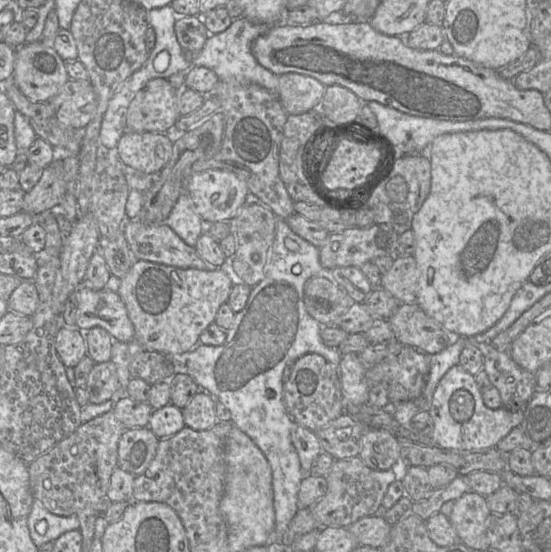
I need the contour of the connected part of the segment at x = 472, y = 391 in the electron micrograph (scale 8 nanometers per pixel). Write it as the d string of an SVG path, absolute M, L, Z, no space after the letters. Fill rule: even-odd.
M461 365L450 368L440 380L429 410L433 422L431 438L443 448L459 452L474 452L494 448L512 429L518 427L524 416L523 410L511 411L503 406L498 409L488 408L475 376Z

